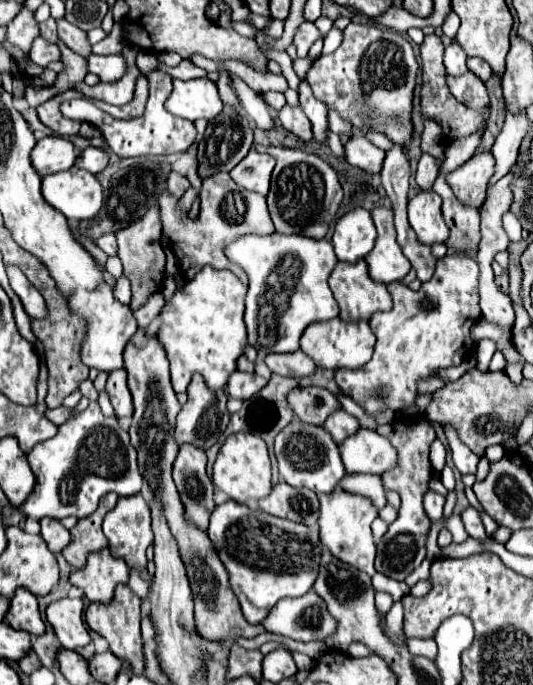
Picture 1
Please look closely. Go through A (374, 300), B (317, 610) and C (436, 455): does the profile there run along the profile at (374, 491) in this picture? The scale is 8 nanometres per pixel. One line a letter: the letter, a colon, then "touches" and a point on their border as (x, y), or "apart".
A: apart
B: apart
C: apart

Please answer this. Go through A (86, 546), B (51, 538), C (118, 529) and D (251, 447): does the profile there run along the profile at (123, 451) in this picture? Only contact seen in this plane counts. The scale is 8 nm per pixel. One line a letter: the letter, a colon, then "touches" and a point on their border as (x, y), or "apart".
A: touches (99, 501)
B: touches (49, 518)
C: touches (131, 495)
D: apart

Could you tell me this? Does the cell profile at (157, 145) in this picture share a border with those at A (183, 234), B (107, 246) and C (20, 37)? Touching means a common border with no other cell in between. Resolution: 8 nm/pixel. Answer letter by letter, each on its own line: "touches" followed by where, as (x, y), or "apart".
A: apart
B: apart
C: apart

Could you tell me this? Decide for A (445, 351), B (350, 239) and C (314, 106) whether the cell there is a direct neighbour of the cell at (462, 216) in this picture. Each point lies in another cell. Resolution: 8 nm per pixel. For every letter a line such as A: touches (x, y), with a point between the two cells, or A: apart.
A: touches (461, 251)
B: apart
C: apart

